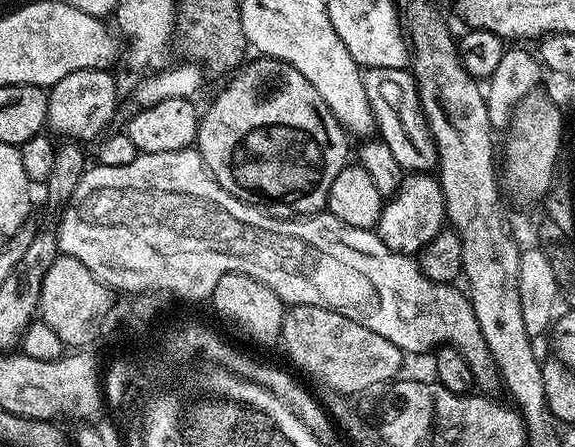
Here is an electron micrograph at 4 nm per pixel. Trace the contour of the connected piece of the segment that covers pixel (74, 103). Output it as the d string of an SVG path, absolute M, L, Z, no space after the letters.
M103 68L75 70L67 74L67 78L59 78L59 82L52 84L48 89L48 131L58 132L61 138L69 142L96 141L117 110L117 80L113 74Z

